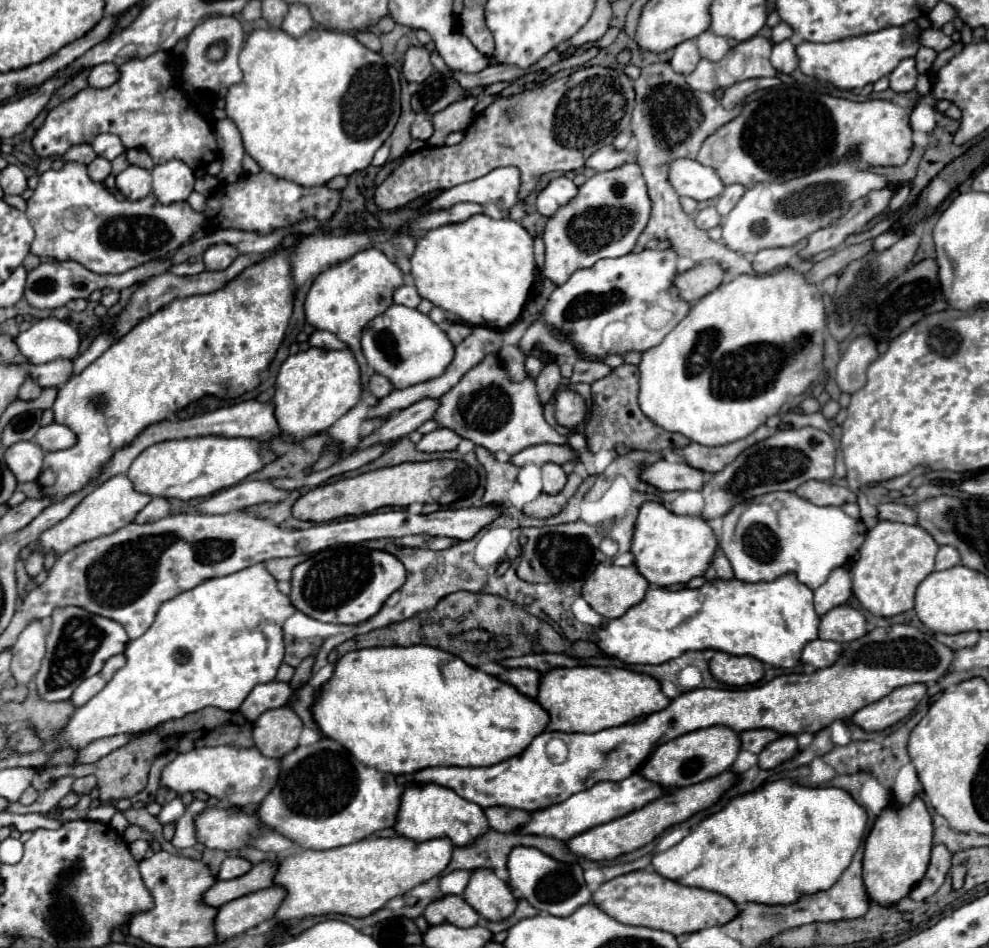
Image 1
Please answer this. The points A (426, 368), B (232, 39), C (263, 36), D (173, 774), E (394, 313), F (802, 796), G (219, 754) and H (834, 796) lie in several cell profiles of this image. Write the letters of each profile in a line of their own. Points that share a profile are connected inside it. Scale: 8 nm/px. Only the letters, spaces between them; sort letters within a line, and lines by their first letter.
A E
B
C
D G
F H

